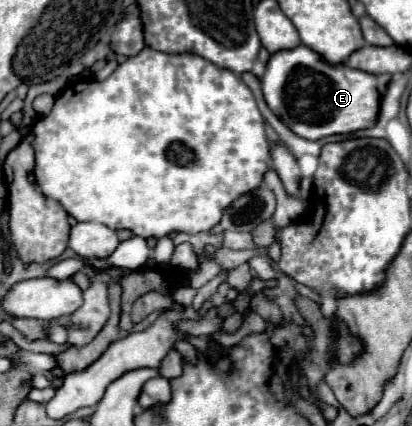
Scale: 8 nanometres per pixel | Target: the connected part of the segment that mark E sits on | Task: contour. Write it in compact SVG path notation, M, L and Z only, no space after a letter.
M303 44L271 54L261 86L271 112L285 122L289 130L307 140L369 128L375 124L379 112L379 92L373 74L345 64L333 66Z

